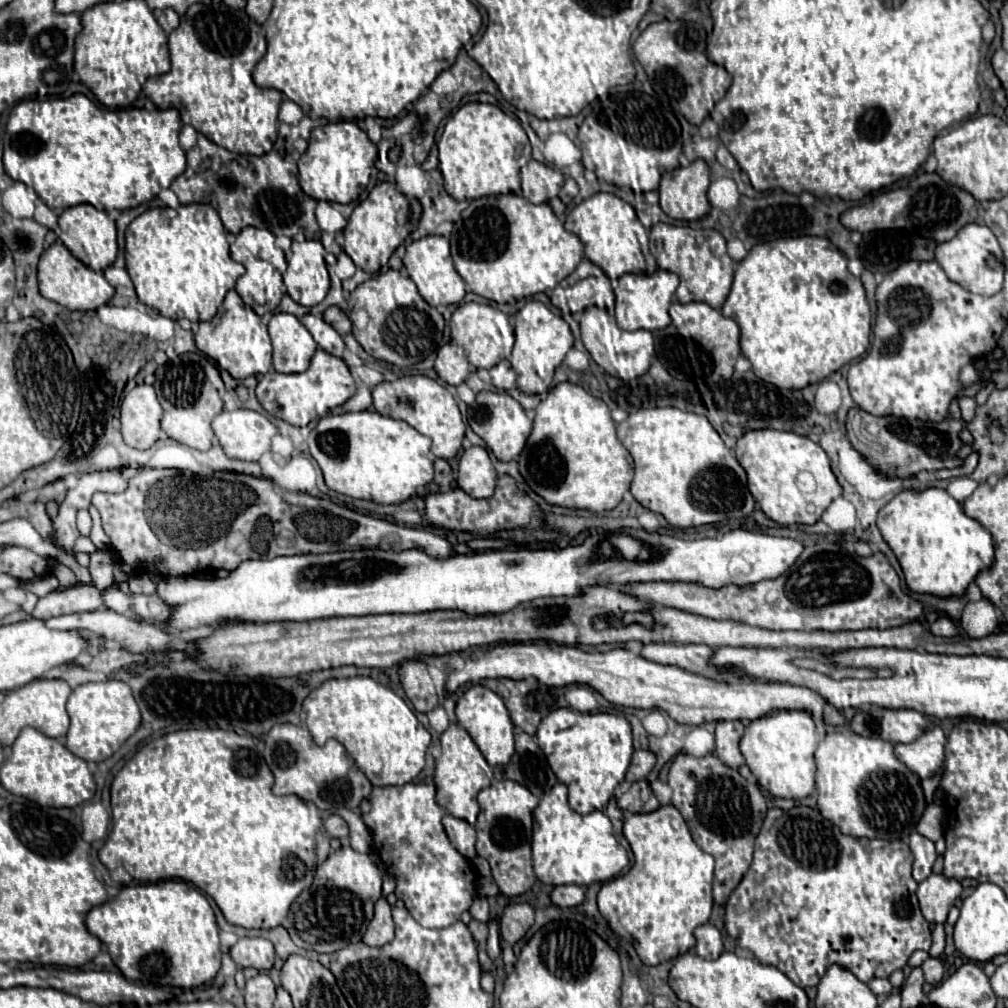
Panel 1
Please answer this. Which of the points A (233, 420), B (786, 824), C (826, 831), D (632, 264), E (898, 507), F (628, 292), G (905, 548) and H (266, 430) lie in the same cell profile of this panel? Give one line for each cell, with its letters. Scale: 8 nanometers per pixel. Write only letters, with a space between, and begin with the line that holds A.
A H
B C
D
E G
F

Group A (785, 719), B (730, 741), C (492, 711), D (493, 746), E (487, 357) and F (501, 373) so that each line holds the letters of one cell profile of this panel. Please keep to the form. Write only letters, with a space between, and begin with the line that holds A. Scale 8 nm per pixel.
A
B
C D
E
F

